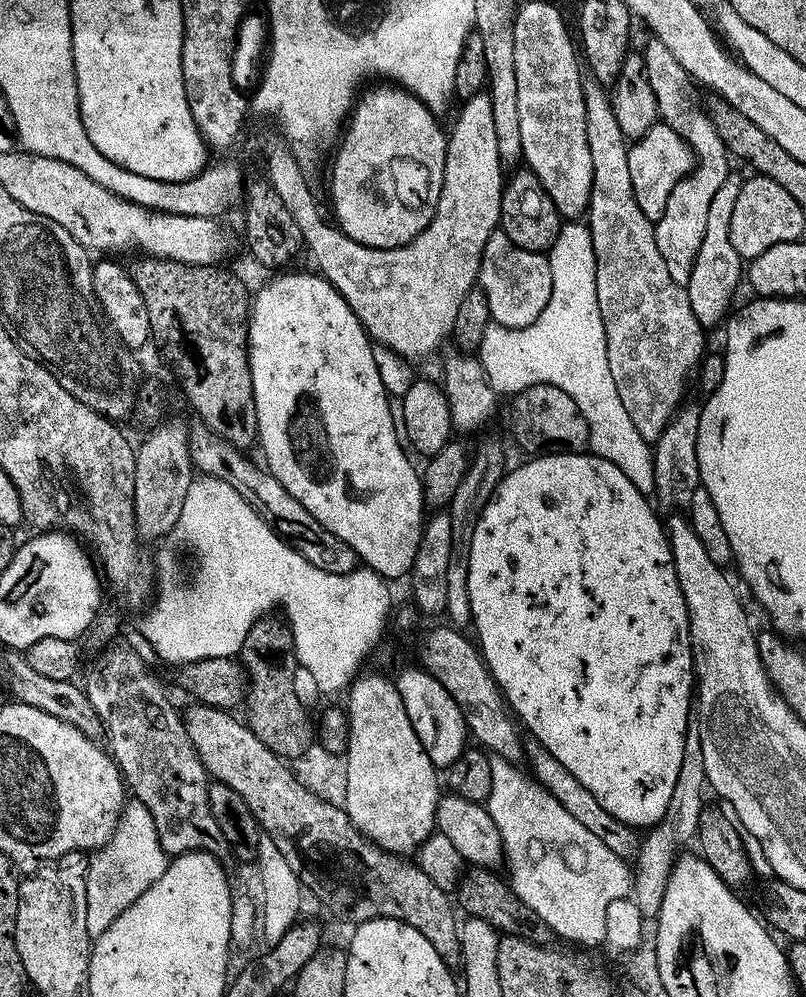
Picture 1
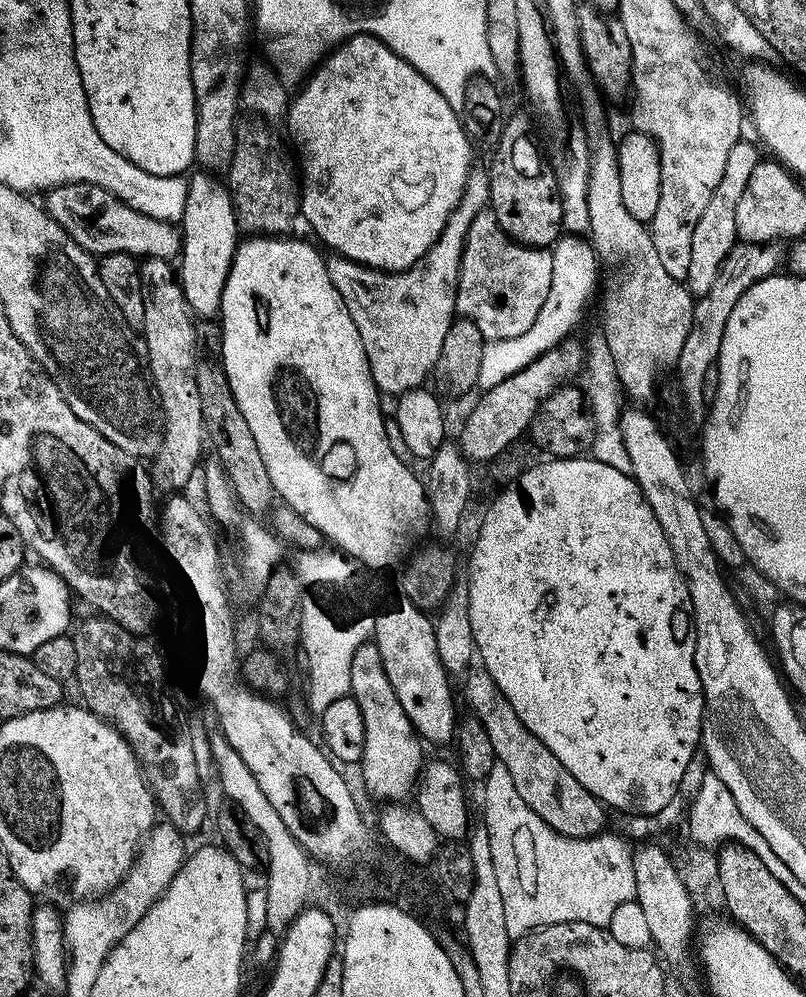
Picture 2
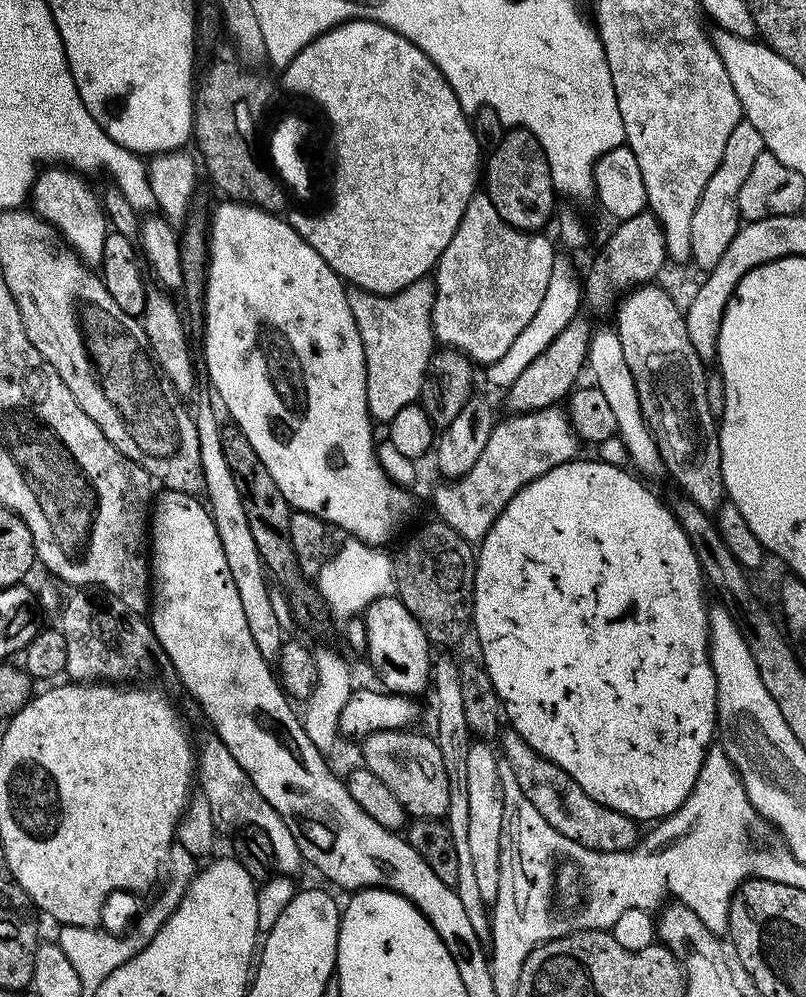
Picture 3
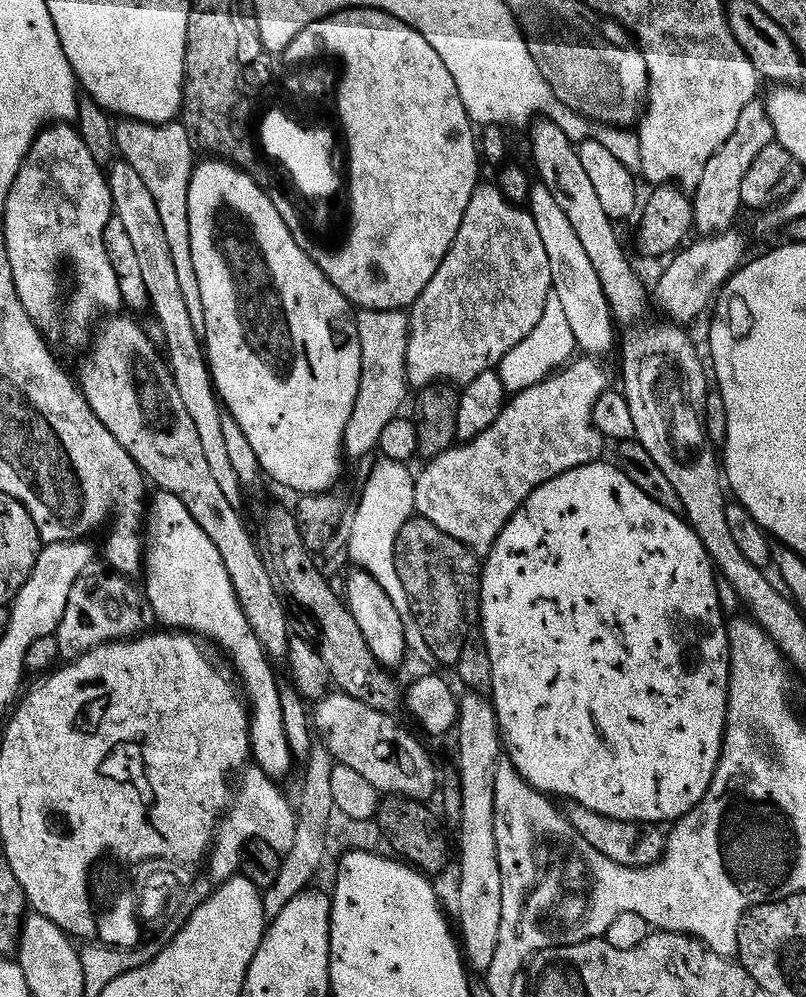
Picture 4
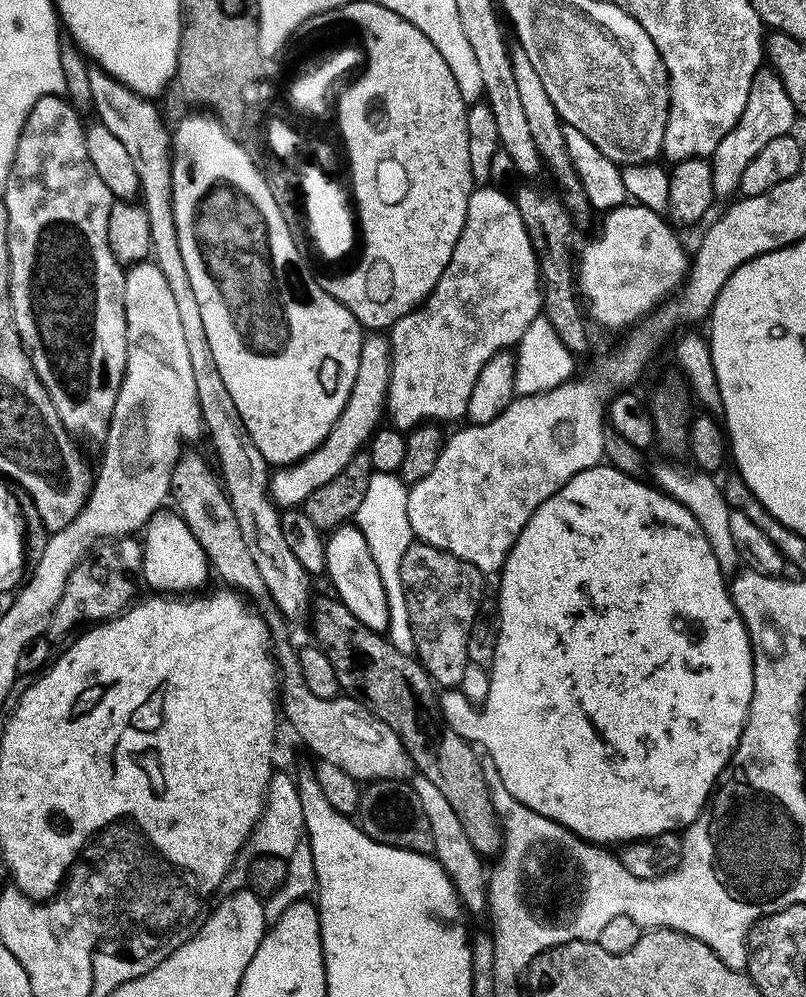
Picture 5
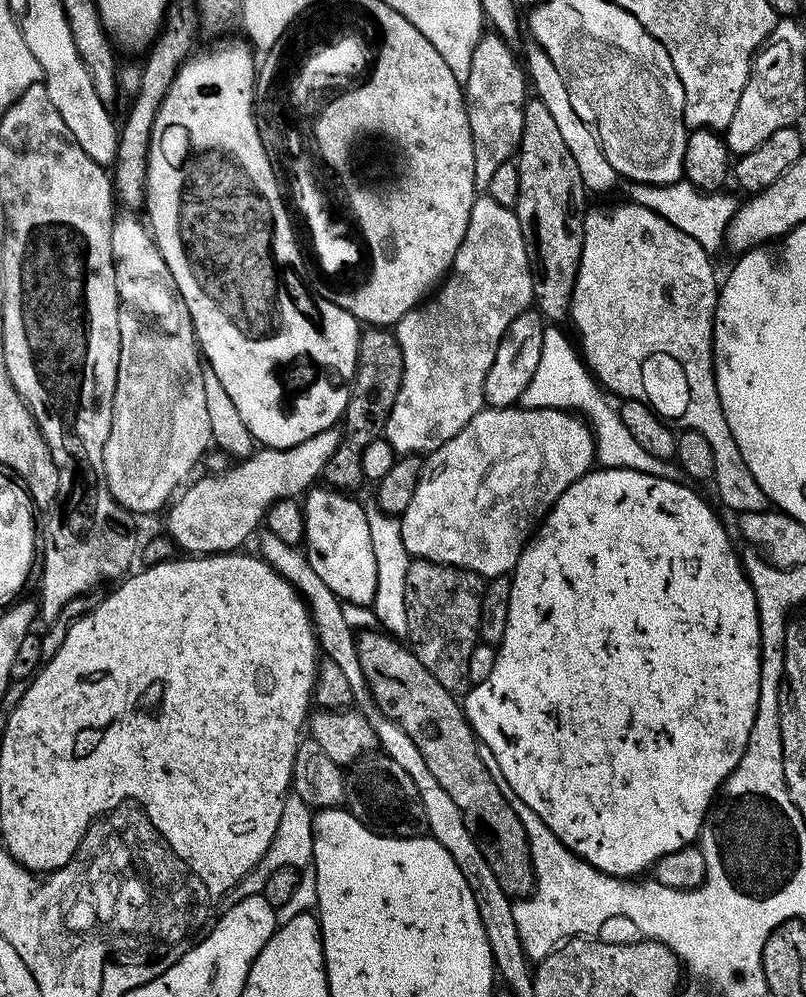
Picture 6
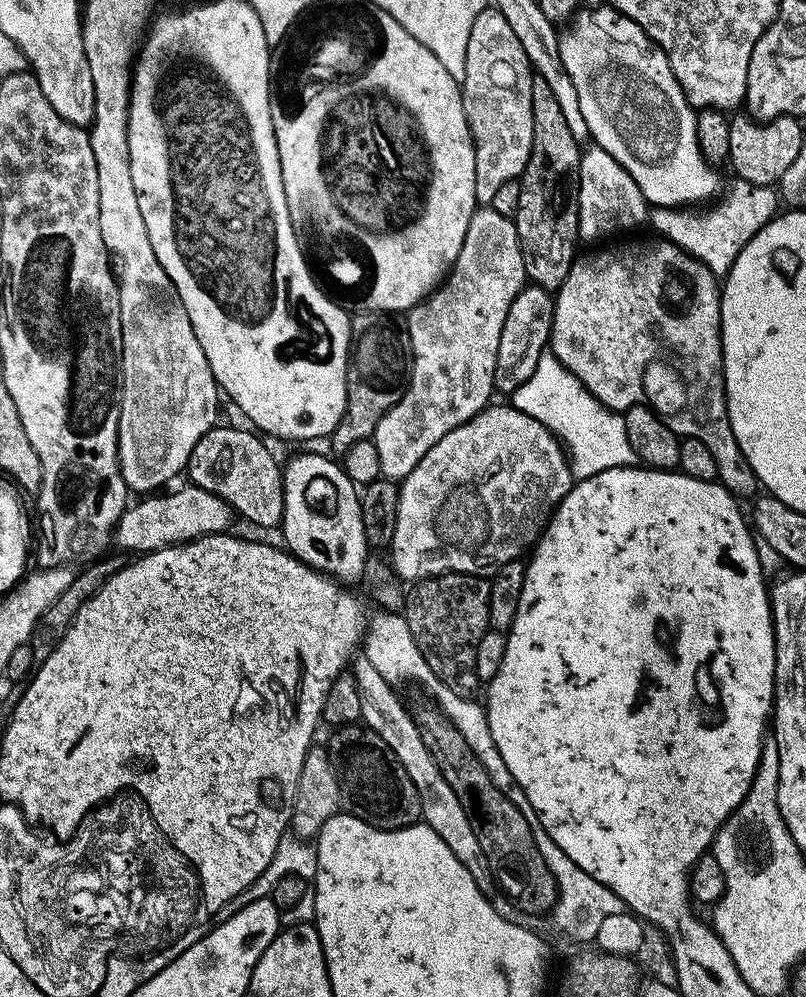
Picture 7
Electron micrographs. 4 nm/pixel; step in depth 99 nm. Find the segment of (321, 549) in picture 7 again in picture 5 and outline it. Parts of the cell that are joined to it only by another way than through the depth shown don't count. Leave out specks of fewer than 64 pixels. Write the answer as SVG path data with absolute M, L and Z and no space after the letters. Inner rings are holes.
M347 522L327 533L325 546L326 579L332 583L335 599L358 618L358 622L369 626L375 632L385 633L388 628L390 612L386 606L386 590L382 586L382 574L374 566L374 554L366 546L366 538L355 523Z

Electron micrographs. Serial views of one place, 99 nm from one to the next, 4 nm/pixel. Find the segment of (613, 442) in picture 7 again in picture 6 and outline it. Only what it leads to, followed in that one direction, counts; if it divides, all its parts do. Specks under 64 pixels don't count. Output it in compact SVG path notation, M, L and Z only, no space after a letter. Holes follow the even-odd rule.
M545 327L542 334L542 358L538 358L538 370L534 370L534 378L530 378L530 386L526 386L522 397L523 407L526 408L563 408L571 410L586 418L596 438L596 460L605 468L629 468L646 474L664 476L667 480L675 480L678 468L675 463L654 458L638 441L622 426L619 411L612 408L613 401L606 395L596 378L588 370L577 345L564 337L563 327Z

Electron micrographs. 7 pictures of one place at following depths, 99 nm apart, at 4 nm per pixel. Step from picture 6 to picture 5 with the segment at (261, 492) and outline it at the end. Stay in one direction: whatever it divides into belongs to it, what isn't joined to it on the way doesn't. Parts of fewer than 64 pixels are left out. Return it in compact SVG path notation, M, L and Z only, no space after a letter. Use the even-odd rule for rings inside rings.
M368 334L361 339L360 357L358 358L358 374L354 378L354 386L350 390L350 398L338 414L330 434L326 434L316 449L296 461L295 464L280 466L271 473L270 495L281 509L295 509L303 505L320 486L342 474L355 456L365 451L374 433L381 427L382 417L388 402L388 383L392 373L392 345L384 334Z

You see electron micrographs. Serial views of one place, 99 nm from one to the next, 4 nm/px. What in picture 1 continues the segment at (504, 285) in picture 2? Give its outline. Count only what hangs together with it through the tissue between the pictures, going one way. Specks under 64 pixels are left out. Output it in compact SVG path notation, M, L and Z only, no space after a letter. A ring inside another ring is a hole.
M497 230L490 234L484 252L480 255L480 275L478 288L484 292L489 304L489 314L495 323L504 328L525 328L530 326L542 314L551 297L551 286L545 282L546 268L543 263L532 265L528 259L533 259L534 253L530 249L519 248L507 237L507 234ZM507 256L517 256L524 260L520 264L520 272L512 264L507 264Z

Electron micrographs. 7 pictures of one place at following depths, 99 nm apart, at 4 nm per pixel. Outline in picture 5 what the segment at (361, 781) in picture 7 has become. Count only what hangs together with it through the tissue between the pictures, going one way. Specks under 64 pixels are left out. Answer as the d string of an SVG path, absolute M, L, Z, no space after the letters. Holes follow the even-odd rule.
M373 780L359 793L358 823L374 842L411 852L434 853L434 834L422 798L403 780Z

